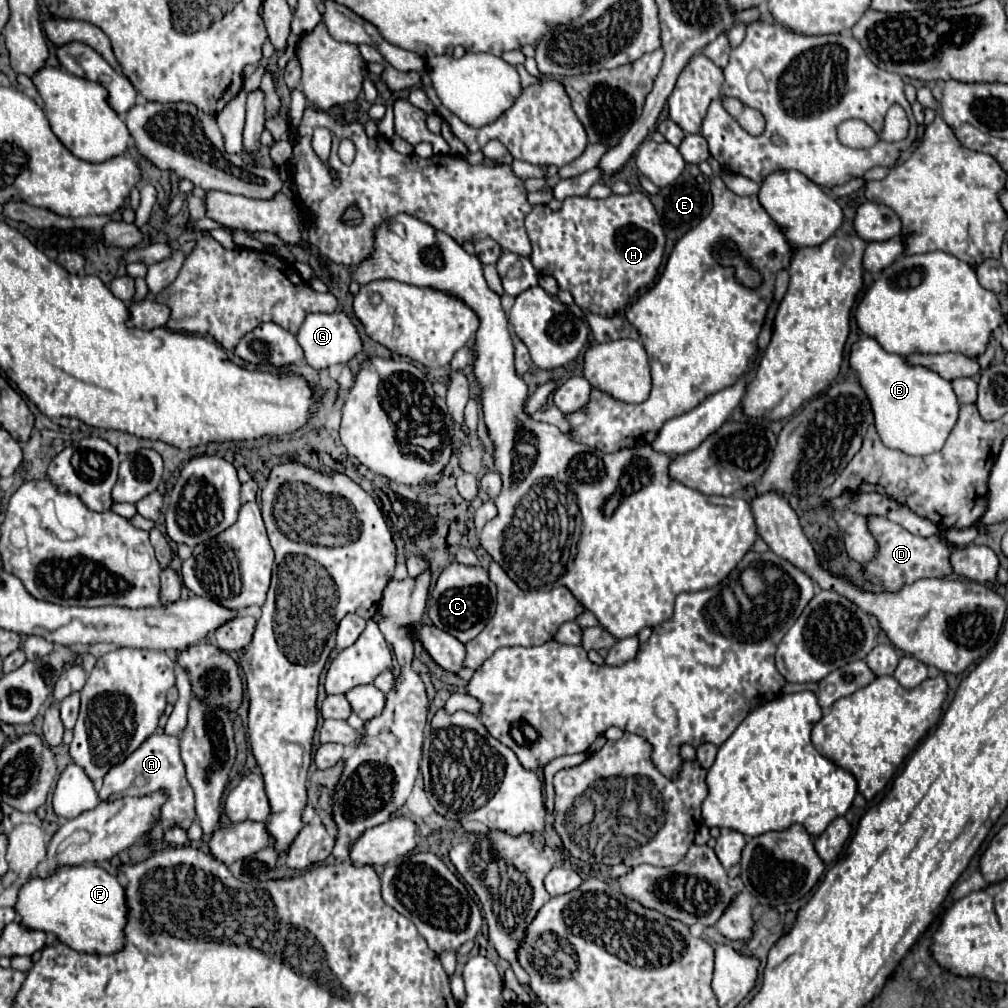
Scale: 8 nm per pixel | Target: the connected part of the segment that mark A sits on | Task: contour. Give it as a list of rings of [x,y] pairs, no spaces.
[[[152,734],[148,736],[120,766],[112,766],[108,774],[102,780],[102,788],[98,792],[102,802],[112,802],[124,796],[148,796],[152,792],[164,792],[166,802],[160,808],[158,820],[152,830],[144,836],[144,844],[154,844],[164,840],[164,832],[168,828],[180,826],[182,830],[188,830],[196,812],[194,812],[194,792],[186,780],[184,762],[180,758],[180,746],[178,746],[178,736],[168,736],[168,734]]]

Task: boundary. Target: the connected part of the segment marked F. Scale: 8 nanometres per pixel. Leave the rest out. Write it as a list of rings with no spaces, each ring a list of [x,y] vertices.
[[[96,864],[62,866],[48,878],[32,878],[18,892],[16,912],[32,930],[52,932],[60,942],[84,954],[116,954],[124,950],[128,906],[124,886]]]

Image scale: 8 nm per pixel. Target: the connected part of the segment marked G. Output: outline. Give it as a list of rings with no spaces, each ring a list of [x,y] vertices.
[[[344,312],[308,314],[296,334],[296,340],[302,346],[304,358],[312,368],[328,368],[332,364],[346,364],[358,352],[362,352],[362,342],[356,332],[356,326],[352,324],[352,320]]]

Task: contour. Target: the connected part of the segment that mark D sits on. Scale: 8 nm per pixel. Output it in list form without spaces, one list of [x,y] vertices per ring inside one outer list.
[[[870,516],[868,526],[870,526],[872,536],[880,544],[880,550],[878,550],[878,556],[872,562],[864,564],[864,576],[870,582],[880,582],[884,590],[896,592],[904,584],[912,584],[920,578],[946,578],[948,574],[952,574],[950,546],[948,546],[948,540],[944,538],[944,534],[946,534],[944,528],[940,528],[940,534],[922,538],[922,536],[910,534],[900,524],[890,522],[882,516]]]

